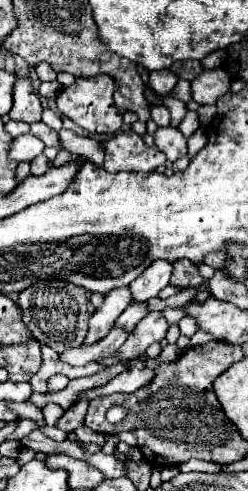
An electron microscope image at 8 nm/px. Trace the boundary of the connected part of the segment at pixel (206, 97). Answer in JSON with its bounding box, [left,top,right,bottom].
[192,68,232,104]

